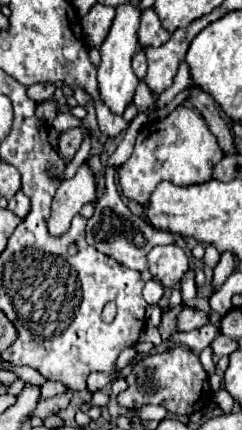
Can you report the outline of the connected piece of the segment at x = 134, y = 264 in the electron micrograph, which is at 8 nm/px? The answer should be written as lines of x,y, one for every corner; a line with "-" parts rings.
108,169
106,175
106,189
104,195
98,199
96,203
96,211
94,215
88,219
86,223
86,241
98,249
104,255
114,257
116,261
120,261
122,265
136,269
136,271
146,271
148,263
146,263
146,255
150,253
152,247
156,245
170,245
174,243
172,233
154,229
152,225
148,225
148,221
144,221
144,217
134,215
122,201
122,197
118,195
116,183
114,183
114,169

